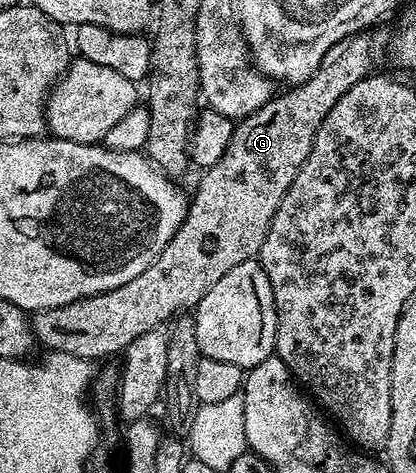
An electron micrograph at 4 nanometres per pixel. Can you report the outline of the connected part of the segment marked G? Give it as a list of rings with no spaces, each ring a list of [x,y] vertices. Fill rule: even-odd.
[[[372,27],[367,31],[354,34],[353,37],[347,37],[338,43],[334,43],[334,47],[330,47],[330,51],[326,51],[324,62],[320,64],[318,71],[314,71],[314,75],[310,75],[310,79],[306,79],[300,85],[285,88],[283,90],[285,93],[281,97],[280,94],[273,96],[272,100],[266,102],[262,107],[258,107],[258,111],[254,111],[249,117],[239,118],[238,124],[233,128],[230,143],[222,154],[222,159],[218,159],[218,163],[214,163],[214,167],[203,170],[199,174],[201,177],[200,182],[196,185],[196,197],[194,193],[194,196],[189,200],[188,213],[184,217],[184,222],[180,225],[180,230],[172,236],[170,243],[162,251],[162,255],[158,255],[158,259],[154,263],[150,263],[150,267],[146,267],[146,271],[142,271],[142,275],[130,279],[130,283],[122,283],[122,287],[114,287],[105,293],[99,293],[93,297],[83,297],[74,303],[66,303],[66,307],[43,309],[42,312],[35,314],[31,318],[31,323],[32,333],[35,335],[37,342],[41,346],[45,345],[45,350],[66,352],[67,355],[80,356],[87,359],[108,357],[111,353],[123,354],[127,346],[138,339],[140,335],[145,335],[151,329],[159,330],[164,325],[162,324],[163,321],[165,323],[171,322],[175,315],[181,314],[183,311],[195,310],[196,304],[206,295],[206,291],[210,291],[210,287],[214,287],[214,283],[218,283],[218,279],[222,279],[222,275],[227,275],[233,267],[238,267],[238,263],[246,263],[247,261],[259,258],[260,248],[266,239],[266,231],[270,231],[270,223],[286,195],[286,191],[290,191],[290,183],[294,183],[294,175],[298,175],[302,163],[306,163],[306,155],[310,155],[310,147],[314,143],[314,135],[318,135],[318,127],[322,127],[322,119],[326,119],[326,115],[330,115],[330,107],[334,107],[334,103],[338,103],[338,99],[342,99],[342,95],[346,95],[346,91],[350,91],[350,87],[354,87],[354,83],[358,83],[362,78],[369,76],[375,70],[372,68],[375,67],[376,60],[383,53],[385,56],[386,37],[384,41],[383,35],[378,30],[379,28]]]

